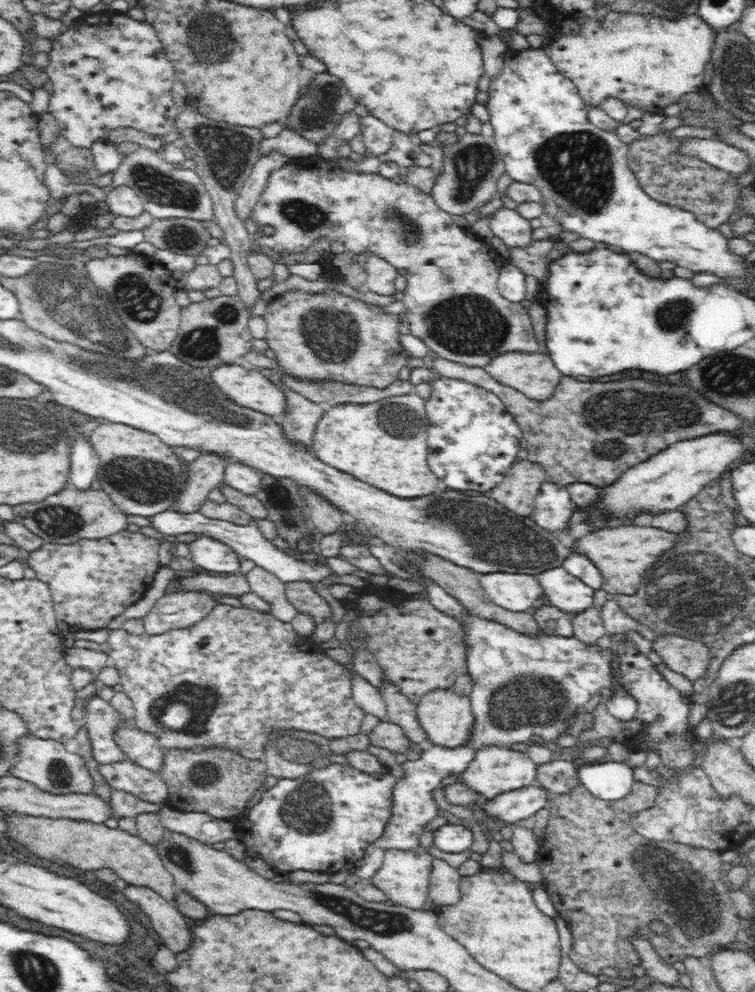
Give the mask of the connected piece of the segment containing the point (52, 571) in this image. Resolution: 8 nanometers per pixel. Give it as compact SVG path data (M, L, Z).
M126 530L109 538L79 539L75 544L48 543L42 550L27 554L23 562L48 586L60 624L96 632L146 595L160 568L160 545L157 539Z

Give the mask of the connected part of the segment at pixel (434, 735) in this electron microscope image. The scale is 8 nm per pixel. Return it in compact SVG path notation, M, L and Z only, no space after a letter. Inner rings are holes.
M453 688L436 689L422 696L417 704L418 718L422 728L429 734L432 745L456 750L471 743L477 723L470 695L462 695Z

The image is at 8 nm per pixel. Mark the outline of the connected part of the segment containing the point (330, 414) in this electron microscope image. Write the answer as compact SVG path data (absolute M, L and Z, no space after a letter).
M415 391L388 396L370 403L340 403L328 407L314 428L311 450L326 464L339 468L342 472L354 474L384 492L404 498L416 498L440 492L440 479L428 468L429 448L426 440L428 417L425 415L424 398Z

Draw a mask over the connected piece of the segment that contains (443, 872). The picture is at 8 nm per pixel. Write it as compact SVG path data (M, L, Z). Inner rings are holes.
M434 859L430 875L429 896L431 906L456 904L460 898L458 868L454 868L442 859Z

